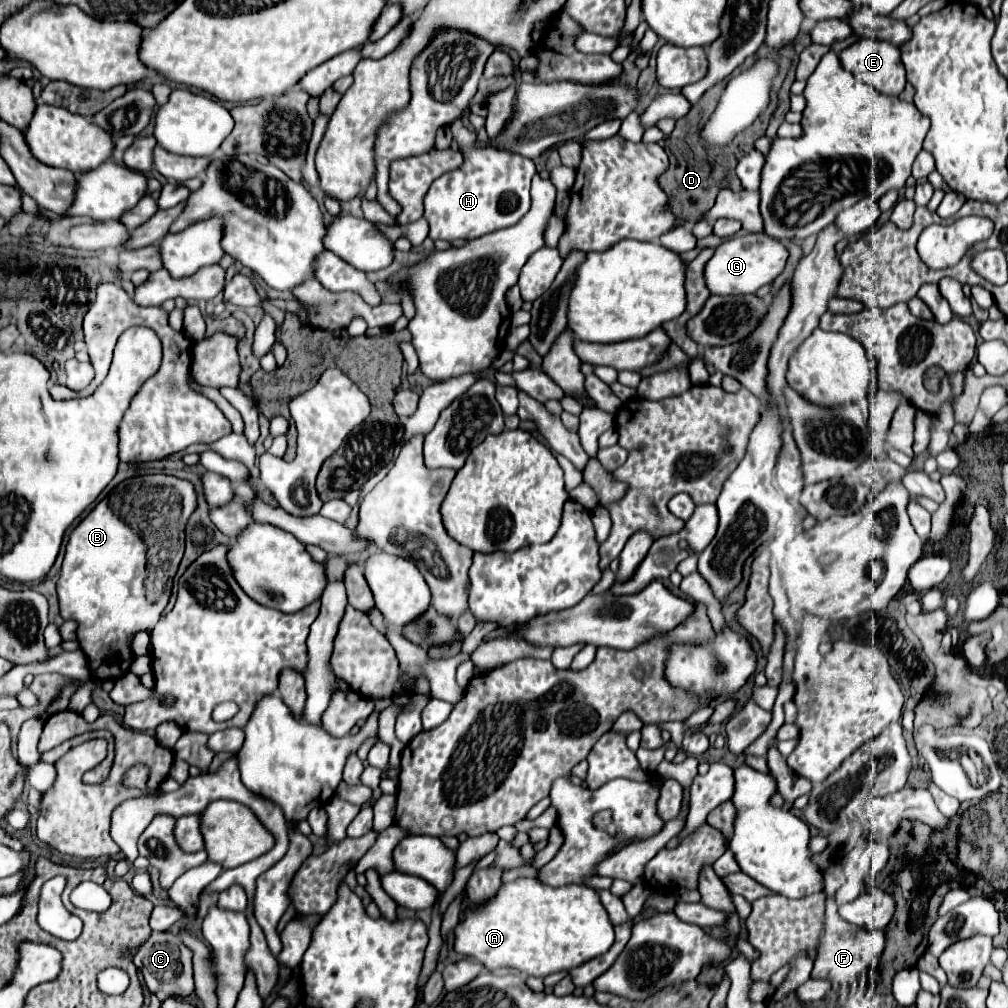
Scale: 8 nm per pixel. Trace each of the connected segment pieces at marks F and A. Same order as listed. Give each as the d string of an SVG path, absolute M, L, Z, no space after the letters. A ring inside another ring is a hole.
M826 919L826 931L820 945L820 957L814 963L812 979L828 979L834 987L850 987L862 977L870 977L872 969L874 975L880 979L882 975L882 953L884 953L884 933L882 931L870 931L860 929L856 925L846 923L844 919ZM874 933L874 937L870 935Z
M518 879L500 887L496 897L482 907L468 907L464 923L458 923L454 929L456 941L454 949L462 955L478 959L488 971L494 969L516 969L522 975L546 977L558 971L570 971L582 963L604 955L614 943L614 925L598 899L598 893L590 887L566 885L566 887L548 887L540 885L536 879Z

